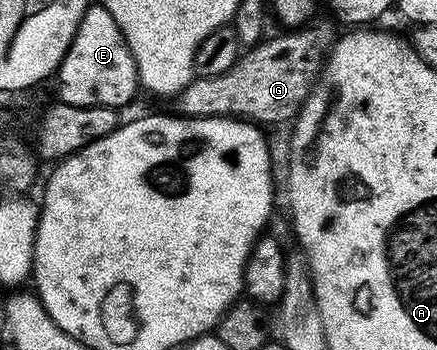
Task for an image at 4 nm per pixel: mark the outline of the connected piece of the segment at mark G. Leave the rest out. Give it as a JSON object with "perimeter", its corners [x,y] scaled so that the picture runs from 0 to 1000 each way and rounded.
{"perimeter":[[[716,57],[696,74],[643,91],[652,97],[638,100],[636,109],[609,106],[586,131],[568,134],[542,177],[529,183],[529,194],[519,194],[519,206],[508,206],[501,217],[444,220],[442,231],[430,234],[412,269],[403,271],[403,323],[428,337],[547,337],[590,354],[652,346],[659,351],[677,340],[689,300],[698,294],[716,243],[725,237],[735,191],[744,186],[744,169],[767,117],[764,66],[725,60]]]}

